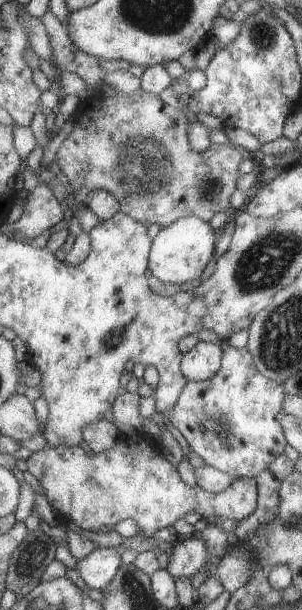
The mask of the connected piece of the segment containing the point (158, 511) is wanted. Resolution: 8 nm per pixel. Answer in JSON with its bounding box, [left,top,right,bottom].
[26,434,257,537]

